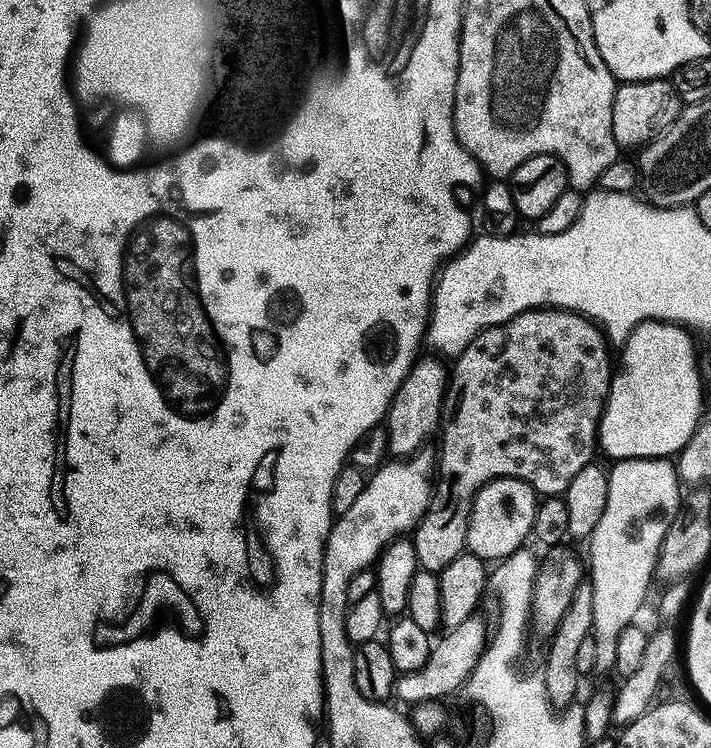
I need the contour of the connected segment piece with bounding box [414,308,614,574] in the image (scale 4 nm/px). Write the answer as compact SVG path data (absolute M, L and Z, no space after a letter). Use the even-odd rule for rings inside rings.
M538 308L535 312L524 312L518 318L514 318L509 324L504 324L500 328L491 328L482 333L478 338L474 338L474 342L465 352L455 361L454 371L451 373L449 382L448 382L448 393L444 399L444 419L442 421L442 435L439 437L440 448L438 447L438 479L434 484L434 491L432 494L432 506L428 510L426 519L424 519L420 525L416 527L414 533L414 543L416 546L416 553L418 554L418 562L420 563L421 569L425 572L435 572L437 574L444 572L446 566L450 566L450 562L454 562L454 558L463 556L465 552L468 551L468 531L470 530L470 522L468 519L472 516L472 503L478 498L478 494L482 489L495 480L505 480L506 478L514 478L515 480L521 480L529 484L537 494L541 497L563 497L564 493L568 491L570 482L574 478L578 478L578 473L581 470L586 470L586 466L590 466L598 456L598 445L600 442L600 423L604 417L604 408L608 405L608 395L612 389L612 378L614 375L614 356L611 356L608 353L608 348L610 349L610 341L607 336L604 335L603 328L600 325L596 324L592 320L587 320L585 316L579 316L577 312L561 312L559 308Z

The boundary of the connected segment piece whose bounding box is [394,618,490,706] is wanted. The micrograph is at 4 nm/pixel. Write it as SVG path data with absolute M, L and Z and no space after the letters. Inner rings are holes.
M474 618L444 635L448 636L435 641L430 658L422 670L409 672L397 679L394 693L396 700L400 699L409 706L444 702L447 701L447 696L454 695L459 688L461 691L467 685L468 679L474 674L478 662L488 649L490 628L487 628L480 618Z

